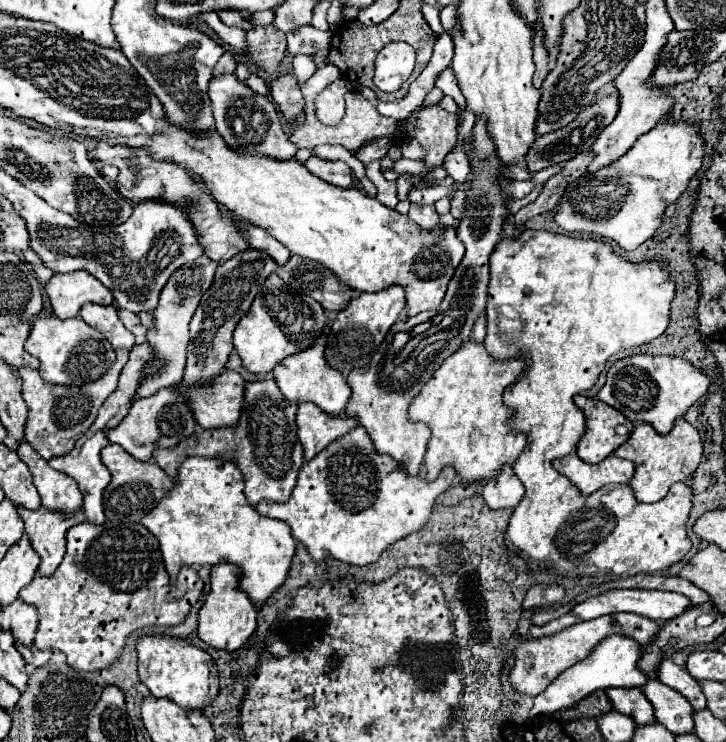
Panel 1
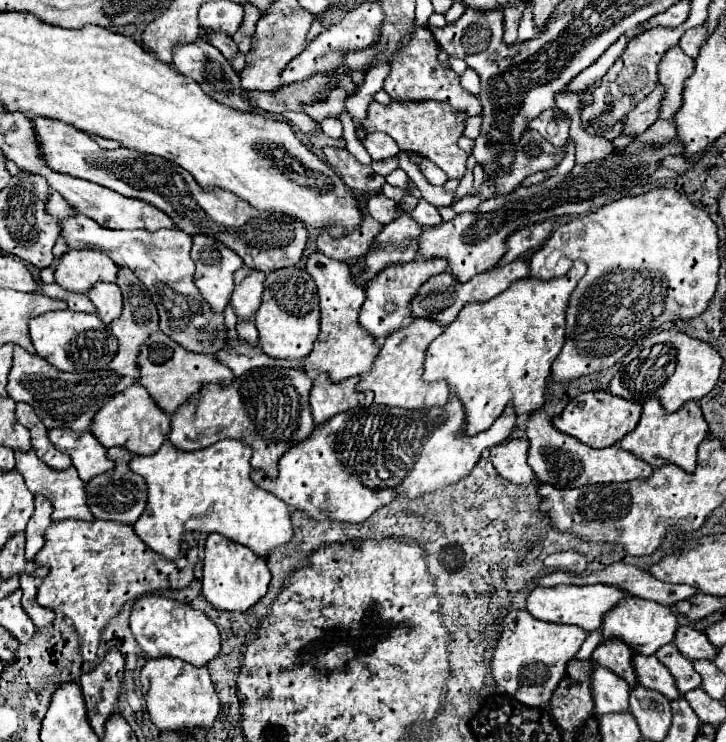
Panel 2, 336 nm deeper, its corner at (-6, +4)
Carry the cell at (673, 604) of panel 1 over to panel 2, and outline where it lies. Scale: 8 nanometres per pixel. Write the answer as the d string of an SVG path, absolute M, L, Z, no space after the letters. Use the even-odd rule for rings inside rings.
M594 584L594 586L554 586L554 588L544 588L544 586L536 586L532 590L532 594L528 596L528 604L526 610L544 622L558 622L558 624L576 624L588 632L598 630L604 622L604 614L610 612L610 608L614 608L616 604L620 604L622 600L630 598L630 594L622 592L616 586L608 586L608 584Z

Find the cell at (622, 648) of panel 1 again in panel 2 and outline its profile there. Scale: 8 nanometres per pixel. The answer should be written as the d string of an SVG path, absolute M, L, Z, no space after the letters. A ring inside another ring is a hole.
M624 600L622 604L618 604L616 608L612 608L606 616L604 616L604 624L600 628L602 632L602 642L606 640L622 640L626 646L630 646L634 650L634 654L646 654L652 656L658 648L662 648L664 644L670 644L674 640L678 622L676 622L676 614L656 602L650 600Z

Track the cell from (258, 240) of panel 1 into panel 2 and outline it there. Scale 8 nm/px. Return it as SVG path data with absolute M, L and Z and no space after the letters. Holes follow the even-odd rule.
M322 252L308 256L304 270L314 278L320 296L320 334L312 352L304 358L306 374L328 374L332 382L342 382L352 376L362 376L372 368L378 354L376 340L358 326L358 312L364 304L364 288L354 284L346 262L326 258Z

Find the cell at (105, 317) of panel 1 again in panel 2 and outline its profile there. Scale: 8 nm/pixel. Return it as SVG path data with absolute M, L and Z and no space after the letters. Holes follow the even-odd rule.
M98 282L90 288L88 298L92 300L96 314L104 324L110 324L122 312L122 294L120 294L120 288L116 284Z

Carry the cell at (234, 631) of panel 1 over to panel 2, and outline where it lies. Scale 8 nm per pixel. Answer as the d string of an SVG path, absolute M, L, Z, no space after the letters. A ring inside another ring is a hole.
M210 534L204 546L204 576L202 576L202 596L216 610L226 612L246 612L264 594L270 584L270 572L266 558L250 552L250 548L236 544L220 534Z

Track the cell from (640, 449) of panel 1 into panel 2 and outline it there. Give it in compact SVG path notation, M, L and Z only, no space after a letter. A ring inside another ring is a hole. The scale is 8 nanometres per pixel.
M650 398L644 402L644 410L642 410L642 418L640 418L638 426L620 440L620 446L624 450L636 454L638 458L642 458L644 462L648 462L654 468L660 468L664 464L676 464L684 472L692 474L696 470L698 444L706 436L708 436L708 424L702 416L702 410L696 406L696 402L688 402L678 412L668 414L658 400Z

